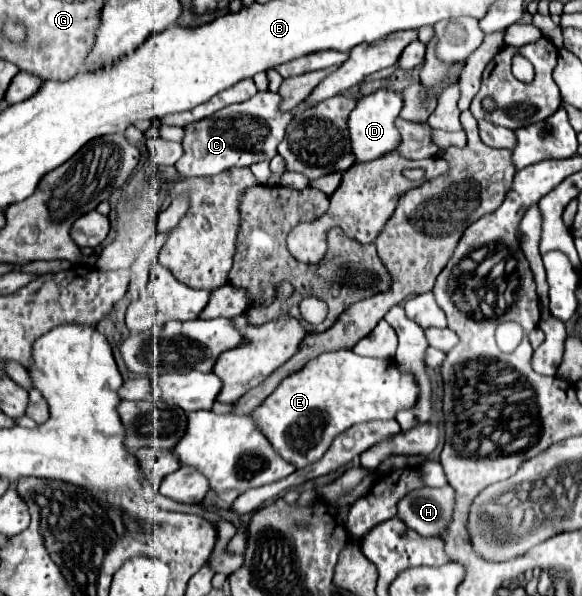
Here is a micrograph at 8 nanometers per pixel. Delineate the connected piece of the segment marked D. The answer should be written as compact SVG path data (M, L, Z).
M379 89L357 101L357 107L349 115L351 147L353 147L357 161L371 161L397 149L397 145L401 143L401 135L395 127L395 119L399 117L401 109L403 109L403 95L397 91L389 91L389 89Z

